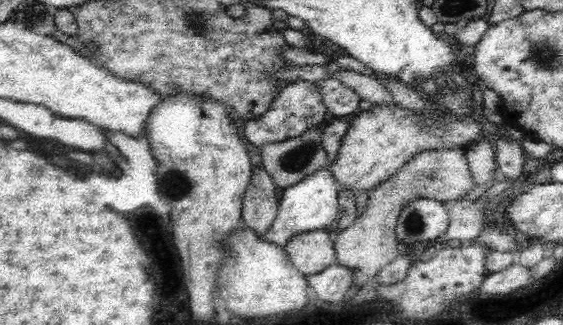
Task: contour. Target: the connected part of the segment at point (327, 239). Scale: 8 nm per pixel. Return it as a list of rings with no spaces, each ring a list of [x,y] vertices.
[[[326,229],[298,234],[286,244],[286,254],[305,277],[318,274],[335,263],[333,236]]]

